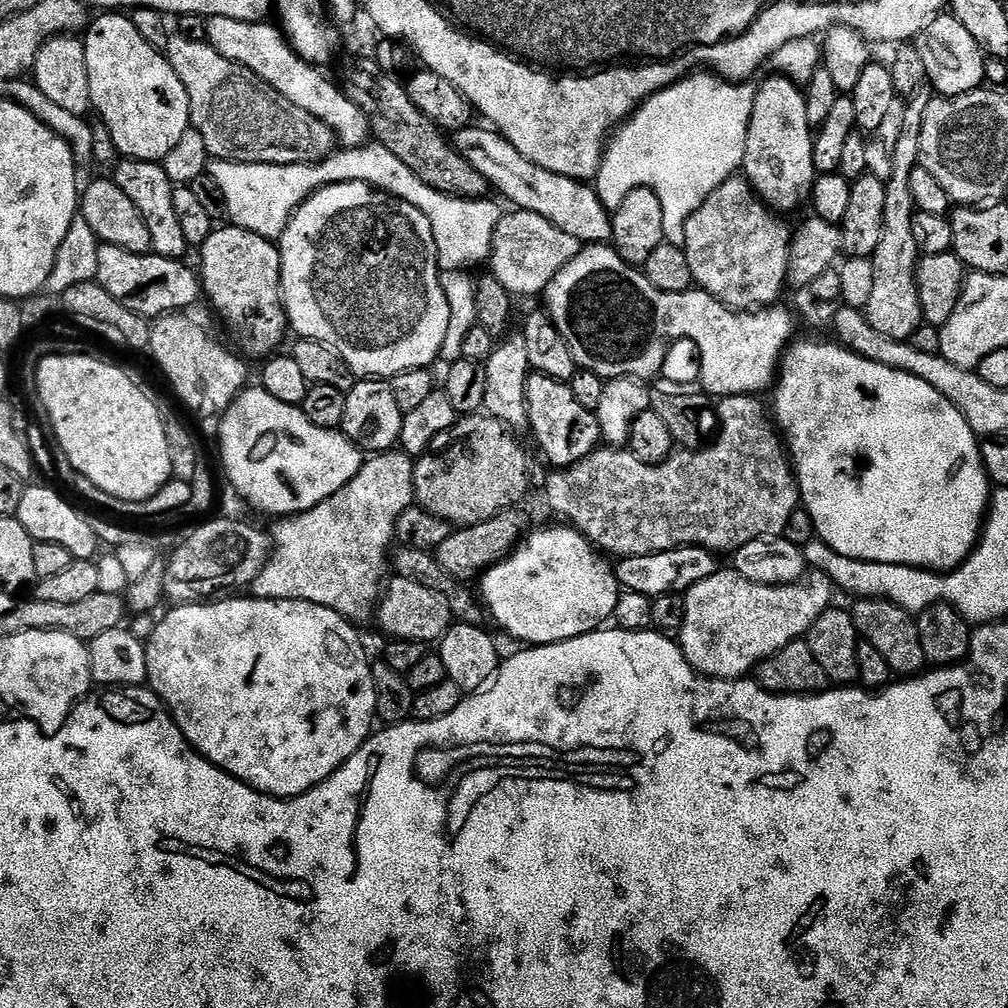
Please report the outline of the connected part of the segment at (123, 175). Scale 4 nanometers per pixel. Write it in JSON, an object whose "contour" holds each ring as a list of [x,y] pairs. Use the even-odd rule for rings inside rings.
{"contour":[[[127,158],[119,161],[114,179],[116,185],[138,206],[138,214],[146,222],[150,230],[150,242],[152,252],[162,258],[183,261],[184,251],[189,251],[190,246],[186,242],[186,234],[182,234],[182,225],[178,223],[178,214],[174,214],[173,185],[170,178],[166,178],[166,170],[163,163],[154,160],[129,160]]]}

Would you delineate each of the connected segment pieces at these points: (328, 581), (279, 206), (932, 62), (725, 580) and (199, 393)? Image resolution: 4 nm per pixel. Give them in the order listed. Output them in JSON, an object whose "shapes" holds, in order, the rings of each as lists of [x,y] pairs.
{"shapes":[[[[389,450],[365,459],[358,474],[338,494],[318,502],[309,512],[277,519],[270,528],[270,544],[274,551],[266,566],[250,585],[250,592],[258,600],[305,600],[326,606],[353,622],[373,619],[378,608],[386,577],[390,572],[390,553],[396,540],[396,520],[413,507],[416,499],[414,460],[403,450]]],[[[365,142],[359,148],[344,148],[333,151],[325,160],[318,160],[311,164],[235,164],[232,160],[212,160],[208,165],[207,175],[222,186],[222,194],[226,194],[226,206],[228,207],[227,219],[233,225],[242,230],[250,230],[262,238],[273,242],[279,241],[281,234],[292,220],[300,205],[309,200],[315,192],[322,190],[331,184],[371,184],[381,192],[389,192],[397,196],[399,200],[410,202],[426,218],[430,218],[430,230],[434,234],[436,243],[436,261],[440,264],[440,271],[465,271],[473,270],[479,264],[487,265],[492,254],[492,243],[496,227],[502,215],[502,209],[492,201],[492,198],[483,200],[467,200],[450,194],[442,194],[434,190],[434,186],[426,186],[410,166],[403,164],[386,146],[379,142]]],[[[941,14],[931,20],[920,31],[914,41],[916,49],[922,54],[922,62],[926,66],[928,84],[941,96],[961,96],[974,91],[985,83],[984,60],[985,53],[974,42],[970,30],[962,26],[951,14]]],[[[717,570],[710,578],[698,582],[684,596],[684,621],[678,633],[678,643],[686,662],[694,671],[716,680],[738,680],[747,677],[766,658],[782,646],[807,637],[810,626],[826,609],[833,607],[834,585],[829,576],[813,571],[806,582],[794,584],[755,584],[741,572]]],[[[177,310],[168,313],[167,316],[159,317],[159,319],[152,324],[152,342],[150,345],[150,353],[152,352],[153,358],[156,359],[157,366],[164,371],[165,378],[172,383],[172,388],[174,391],[176,391],[177,398],[180,399],[190,411],[197,412],[197,414],[200,416],[213,416],[213,418],[219,418],[223,416],[224,411],[227,410],[228,407],[240,397],[240,393],[244,391],[246,385],[249,383],[248,368],[243,364],[242,361],[239,360],[238,357],[235,356],[234,353],[227,352],[227,350],[224,349],[223,346],[220,345],[219,342],[216,341],[215,338],[212,337],[211,334],[208,333],[207,330],[204,329],[194,317],[188,315],[192,314],[185,314],[183,311]]]]}

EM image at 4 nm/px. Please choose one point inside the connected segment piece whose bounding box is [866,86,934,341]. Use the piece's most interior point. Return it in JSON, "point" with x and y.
{"point":[894,309]}

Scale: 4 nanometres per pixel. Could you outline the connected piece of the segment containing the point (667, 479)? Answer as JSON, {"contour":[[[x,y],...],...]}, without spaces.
{"contour":[[[755,395],[747,396],[721,396],[716,408],[716,416],[720,419],[720,433],[716,436],[713,444],[705,443],[695,450],[676,450],[666,460],[661,460],[658,464],[647,464],[642,462],[634,453],[621,450],[616,446],[601,446],[595,452],[591,452],[586,458],[582,458],[578,463],[571,464],[568,468],[557,468],[549,471],[548,481],[544,484],[544,496],[548,499],[548,504],[561,516],[561,521],[567,522],[577,532],[583,534],[590,543],[601,553],[609,557],[623,558],[626,556],[645,556],[651,552],[665,552],[675,548],[685,546],[695,546],[698,548],[708,548],[710,551],[723,554],[735,553],[737,548],[746,546],[746,542],[762,540],[765,536],[778,536],[786,530],[786,524],[790,521],[790,516],[801,507],[800,485],[796,483],[796,474],[792,466],[789,453],[782,443],[782,437],[773,421],[770,419],[769,409]]]}

